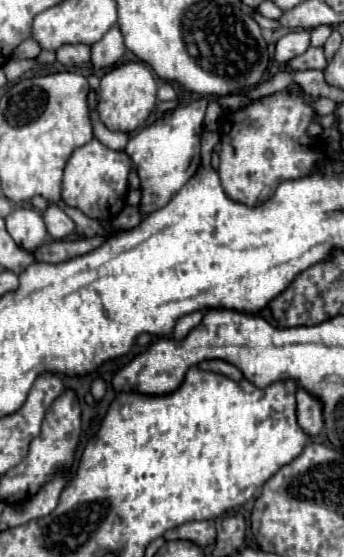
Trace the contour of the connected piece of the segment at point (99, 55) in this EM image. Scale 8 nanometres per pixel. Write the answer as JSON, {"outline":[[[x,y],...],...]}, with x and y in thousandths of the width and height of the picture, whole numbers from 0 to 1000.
{"outline":[[[328,47],[288,75],[265,83],[265,111],[276,122],[334,118],[358,97],[363,97],[358,61],[340,47]]]}

